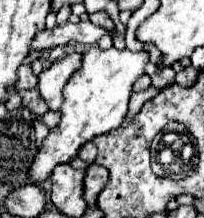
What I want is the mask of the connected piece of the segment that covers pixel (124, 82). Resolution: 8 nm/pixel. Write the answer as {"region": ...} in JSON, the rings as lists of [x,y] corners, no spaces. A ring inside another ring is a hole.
{"region":[[[93,44],[87,52],[83,52],[83,66],[71,76],[63,90],[65,102],[61,106],[61,122],[49,132],[41,152],[31,164],[31,182],[47,180],[53,166],[69,162],[77,154],[77,150],[93,136],[107,134],[109,130],[121,126],[123,118],[127,116],[127,104],[133,92],[133,84],[145,74],[147,62],[147,50],[131,52],[127,48],[117,50],[115,46],[109,50],[101,50],[97,44]]]}

